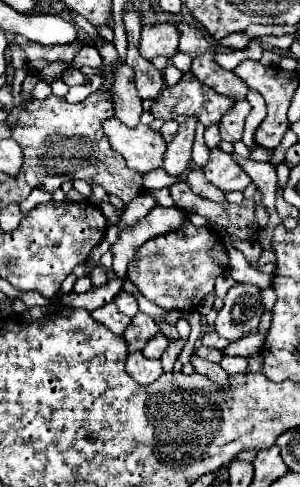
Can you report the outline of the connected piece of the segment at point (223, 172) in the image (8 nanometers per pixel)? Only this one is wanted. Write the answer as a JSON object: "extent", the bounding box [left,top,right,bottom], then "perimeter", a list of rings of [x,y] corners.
{"extent":[203,148,251,192],"perimeter":[[[211,148],[211,158],[205,164],[203,172],[207,180],[223,192],[243,190],[251,182],[249,174],[245,174],[245,170],[237,164],[233,154],[221,152],[221,148]]]}

